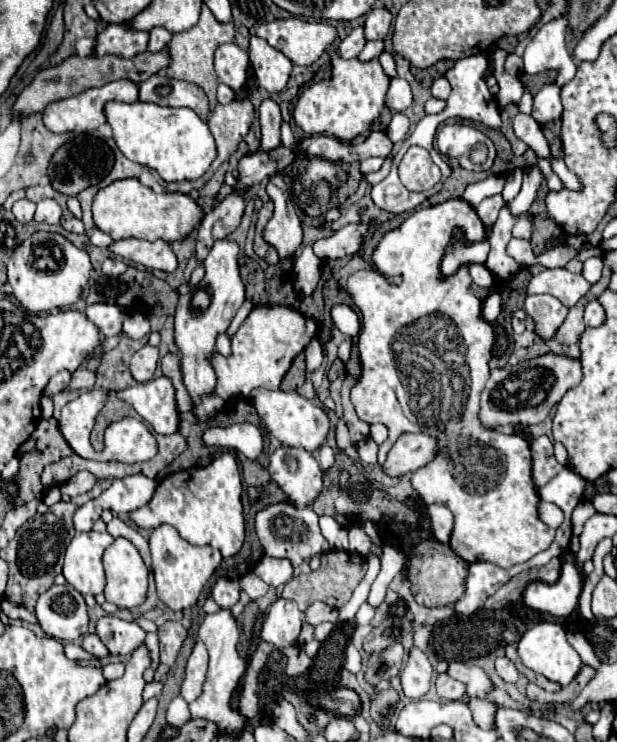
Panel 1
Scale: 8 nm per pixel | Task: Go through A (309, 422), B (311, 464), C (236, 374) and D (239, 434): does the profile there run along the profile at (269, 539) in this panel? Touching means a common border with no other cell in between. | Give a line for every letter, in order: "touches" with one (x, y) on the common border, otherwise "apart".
A: apart
B: touches (299, 507)
C: apart
D: apart

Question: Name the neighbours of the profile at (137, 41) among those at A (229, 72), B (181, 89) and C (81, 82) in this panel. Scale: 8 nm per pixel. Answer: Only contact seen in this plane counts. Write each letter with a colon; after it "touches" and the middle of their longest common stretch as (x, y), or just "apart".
A: apart
B: apart
C: touches (119, 56)

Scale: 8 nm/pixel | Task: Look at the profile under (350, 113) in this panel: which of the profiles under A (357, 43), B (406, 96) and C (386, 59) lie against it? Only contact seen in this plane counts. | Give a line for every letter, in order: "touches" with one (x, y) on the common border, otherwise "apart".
A: touches (344, 58)
B: touches (386, 92)
C: touches (383, 69)

